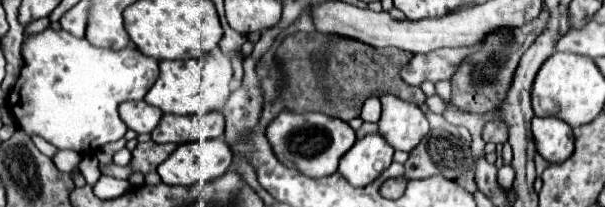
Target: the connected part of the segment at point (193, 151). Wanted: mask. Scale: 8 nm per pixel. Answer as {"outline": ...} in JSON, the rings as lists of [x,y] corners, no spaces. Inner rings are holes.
{"outline":[[[223,138],[179,144],[157,168],[163,184],[191,186],[223,176],[231,164],[231,150]]]}

